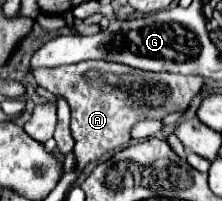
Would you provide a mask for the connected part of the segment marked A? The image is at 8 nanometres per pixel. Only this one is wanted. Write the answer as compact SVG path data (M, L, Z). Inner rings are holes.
M103 59L81 61L57 69L37 69L33 75L43 89L63 97L71 107L71 135L75 139L73 151L77 155L79 169L85 169L93 161L107 161L128 146L131 141L129 131L137 121L163 119L169 113L187 109L189 101L203 87L203 79L199 75L149 73Z

